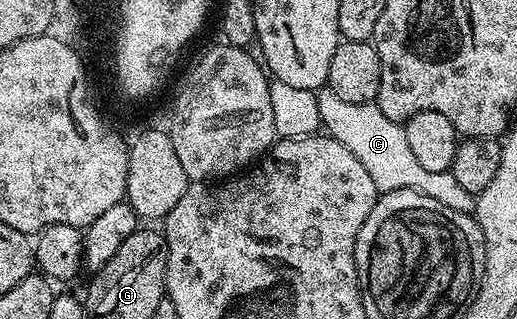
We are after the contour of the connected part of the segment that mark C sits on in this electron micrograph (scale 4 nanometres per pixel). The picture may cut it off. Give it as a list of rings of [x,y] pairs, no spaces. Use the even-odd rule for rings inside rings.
[[[326,86],[317,94],[317,109],[321,109],[322,130],[341,141],[341,145],[345,145],[345,149],[365,165],[369,177],[373,177],[376,192],[413,189],[417,193],[425,193],[425,197],[433,197],[433,201],[441,201],[441,205],[449,205],[449,209],[457,209],[466,215],[474,212],[476,196],[459,185],[450,171],[429,173],[429,169],[424,169],[410,149],[403,123],[389,121],[375,103],[341,101],[341,97]]]

